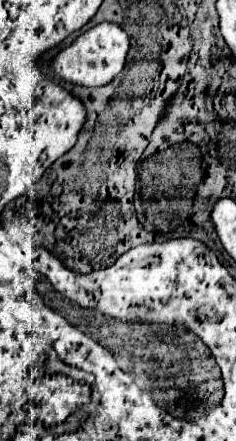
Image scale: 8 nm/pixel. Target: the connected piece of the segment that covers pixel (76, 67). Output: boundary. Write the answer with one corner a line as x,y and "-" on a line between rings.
102,22
79,35
69,47
57,53
53,61
53,71
69,83
83,87
101,87
111,83
125,67
130,41
123,28
115,23

